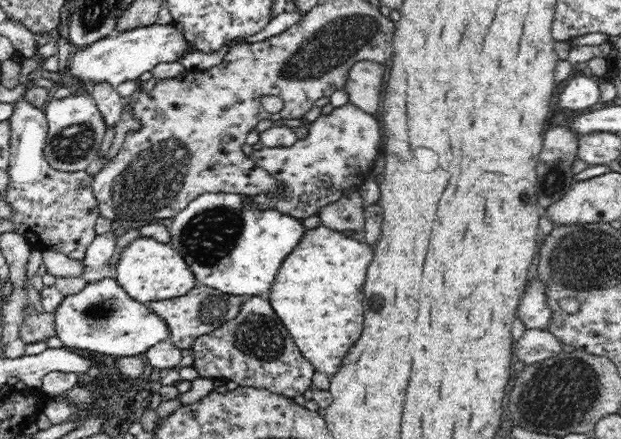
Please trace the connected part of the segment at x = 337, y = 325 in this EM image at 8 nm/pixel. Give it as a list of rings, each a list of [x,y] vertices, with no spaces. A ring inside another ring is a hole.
[[[318,226],[304,233],[298,246],[286,256],[282,262],[278,278],[272,284],[268,300],[283,326],[292,334],[296,347],[302,357],[310,362],[314,370],[332,376],[339,371],[344,358],[348,356],[348,348],[360,338],[364,314],[362,314],[362,286],[373,260],[375,248],[364,242],[362,238],[344,236],[343,233]]]

